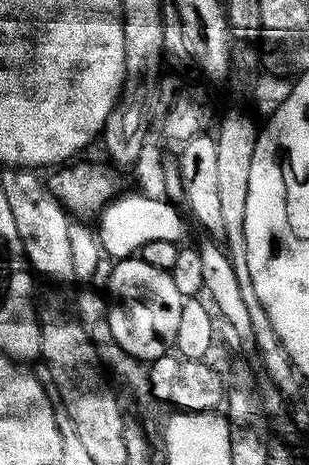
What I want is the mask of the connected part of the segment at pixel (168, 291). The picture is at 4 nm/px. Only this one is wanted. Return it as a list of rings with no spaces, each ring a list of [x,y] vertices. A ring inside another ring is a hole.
[[[136,258],[118,259],[113,265],[113,273],[109,276],[109,292],[113,295],[113,304],[108,305],[109,325],[113,335],[113,343],[128,354],[142,362],[151,362],[155,358],[166,355],[177,339],[179,330],[179,310],[183,297],[175,290],[175,282],[167,272],[155,270],[155,266],[147,266],[147,262]]]

